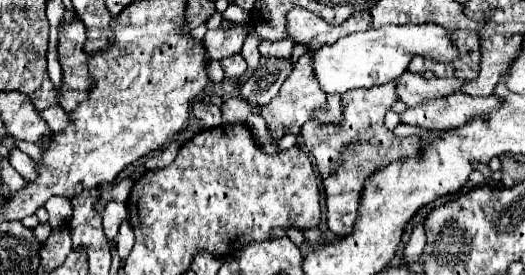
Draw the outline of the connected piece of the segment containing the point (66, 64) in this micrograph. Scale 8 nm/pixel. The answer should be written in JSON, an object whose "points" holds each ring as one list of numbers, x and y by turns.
{"points":[[79,20,59,24,57,54,63,70,61,86,57,86,59,106,65,112,75,110,91,90,91,78,87,76,87,54,83,52,85,26]]}

